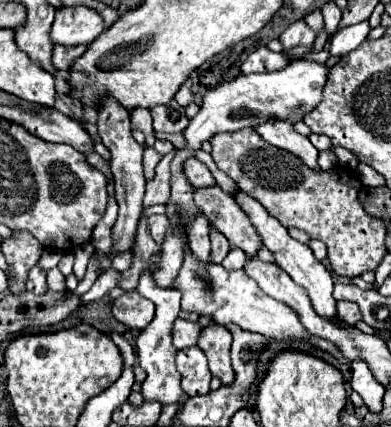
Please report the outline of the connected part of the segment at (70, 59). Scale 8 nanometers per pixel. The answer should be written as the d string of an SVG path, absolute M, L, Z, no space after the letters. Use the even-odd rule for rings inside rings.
M55 46L53 50L53 64L59 70L69 70L83 54L85 54L85 46Z

